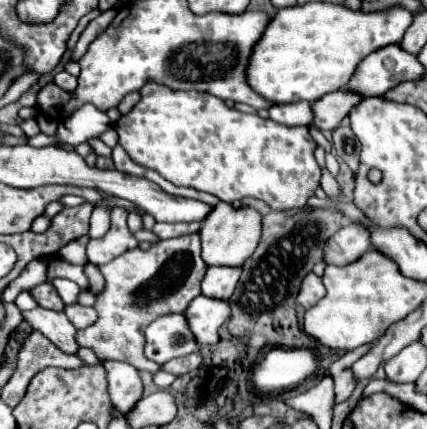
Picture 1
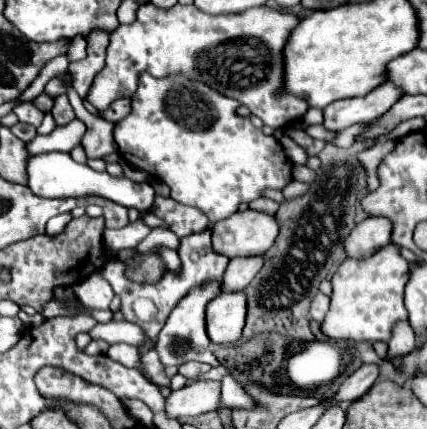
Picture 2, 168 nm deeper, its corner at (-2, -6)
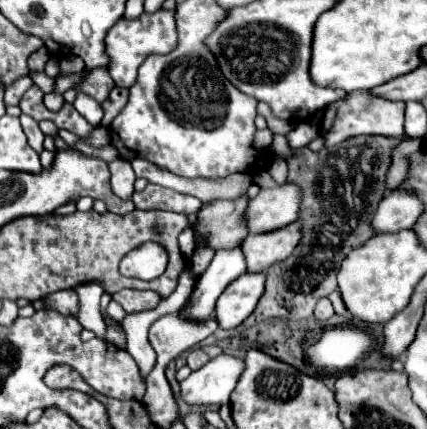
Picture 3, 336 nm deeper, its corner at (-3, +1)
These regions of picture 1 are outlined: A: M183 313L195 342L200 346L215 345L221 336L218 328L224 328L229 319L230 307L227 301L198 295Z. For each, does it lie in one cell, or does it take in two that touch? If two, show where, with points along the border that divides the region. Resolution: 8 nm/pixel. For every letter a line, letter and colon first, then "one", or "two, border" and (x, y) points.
A: one

